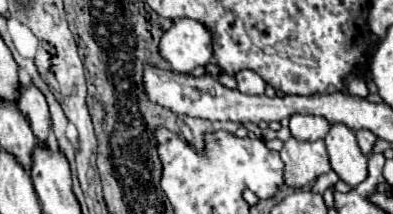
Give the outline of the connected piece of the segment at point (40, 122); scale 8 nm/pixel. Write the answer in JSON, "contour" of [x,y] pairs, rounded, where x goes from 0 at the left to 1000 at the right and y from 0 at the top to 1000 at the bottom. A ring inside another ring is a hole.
{"contour":[[[71,388],[66,407],[56,407],[56,472],[46,472],[46,500],[51,528],[66,547],[97,668],[122,678],[122,631],[132,612],[132,584],[127,584],[127,519],[112,444],[81,388]]]}

